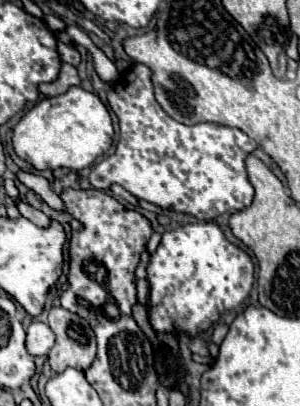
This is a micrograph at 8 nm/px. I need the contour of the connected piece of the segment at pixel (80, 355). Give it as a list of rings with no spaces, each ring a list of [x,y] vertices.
[[[53,306],[49,312],[49,328],[57,340],[49,352],[49,366],[55,374],[65,368],[87,370],[95,360],[95,334],[81,316]]]

